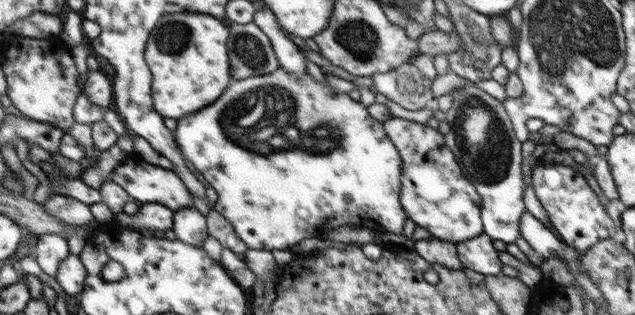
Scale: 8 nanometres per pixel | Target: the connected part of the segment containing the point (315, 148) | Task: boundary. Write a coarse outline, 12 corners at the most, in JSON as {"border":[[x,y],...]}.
{"border":[[281,66],[173,132],[249,249],[403,232],[402,158]]}

